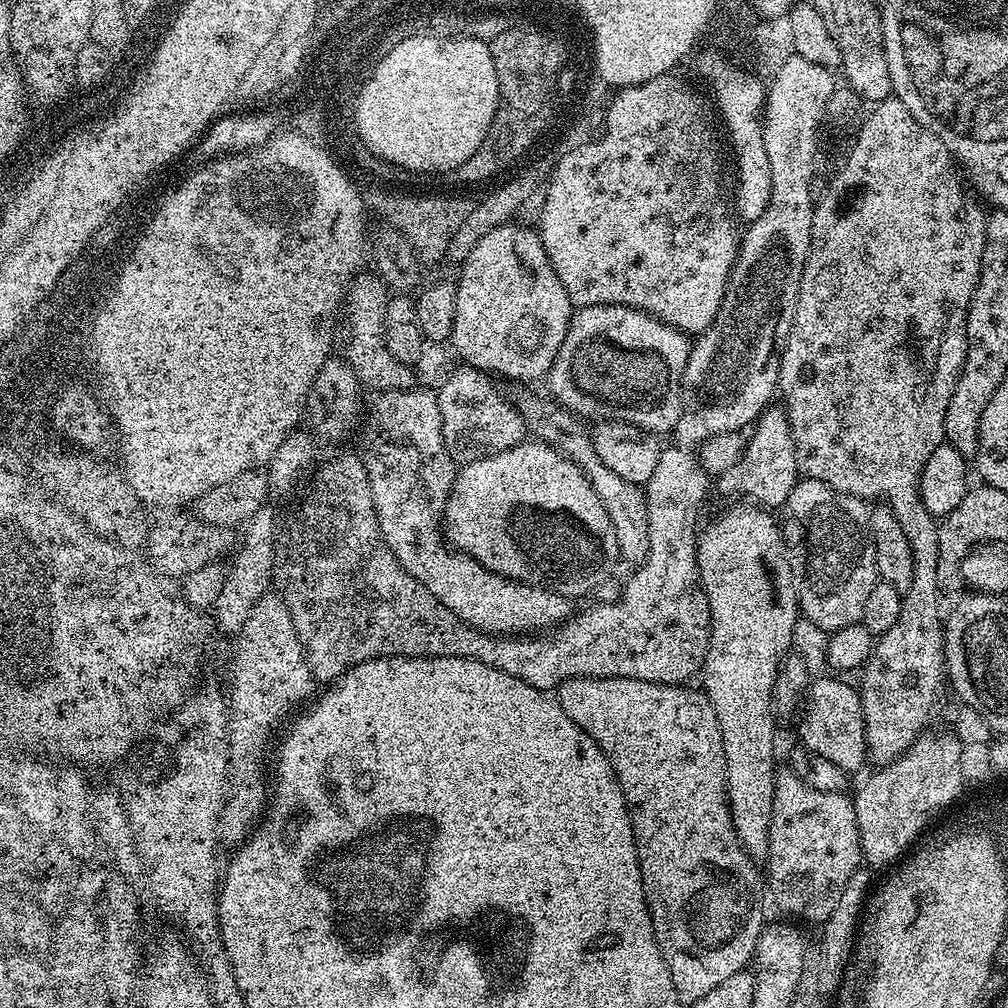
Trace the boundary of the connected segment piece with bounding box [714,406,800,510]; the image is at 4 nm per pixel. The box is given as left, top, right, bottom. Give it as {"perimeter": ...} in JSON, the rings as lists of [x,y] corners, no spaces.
{"perimeter":[[[769,406],[755,420],[751,432],[741,460],[718,476],[715,491],[717,488],[724,496],[737,496],[737,501],[755,504],[765,510],[783,509],[786,498],[790,498],[790,490],[794,490],[800,470],[788,415],[783,407]]]}

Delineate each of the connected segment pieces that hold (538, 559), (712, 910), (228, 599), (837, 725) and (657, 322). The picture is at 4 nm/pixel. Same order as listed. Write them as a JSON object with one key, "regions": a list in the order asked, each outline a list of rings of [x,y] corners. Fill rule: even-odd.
{"regions":[[[[525,438],[520,443],[515,444],[510,450],[502,450],[502,454],[494,454],[493,456],[487,456],[481,460],[475,460],[463,465],[457,471],[452,493],[446,502],[443,530],[448,543],[452,547],[460,549],[467,556],[472,556],[482,566],[486,566],[486,570],[511,580],[517,580],[523,584],[549,588],[569,598],[577,598],[576,596],[584,595],[587,597],[589,594],[592,594],[600,583],[606,582],[608,577],[611,577],[616,572],[614,570],[620,560],[614,522],[610,522],[610,514],[606,514],[606,506],[602,506],[602,502],[598,498],[598,494],[594,492],[594,486],[590,486],[586,474],[573,460],[567,460],[561,452],[554,450],[550,445],[544,444],[535,438]]],[[[593,676],[570,678],[555,689],[554,699],[560,709],[606,754],[618,782],[622,786],[622,794],[626,798],[626,806],[630,814],[630,828],[634,830],[634,846],[638,854],[638,866],[642,870],[642,890],[652,915],[654,938],[658,942],[658,950],[662,950],[662,958],[670,970],[670,982],[674,982],[674,990],[678,994],[681,1005],[690,1006],[703,998],[714,986],[719,986],[726,978],[739,971],[747,969],[755,954],[759,934],[766,925],[764,908],[760,905],[760,888],[762,892],[762,872],[757,861],[752,860],[744,847],[738,842],[736,831],[732,825],[732,815],[728,809],[726,794],[726,754],[722,750],[722,730],[718,730],[718,718],[714,714],[714,706],[710,706],[710,698],[699,687],[681,686],[678,684],[655,684],[634,678],[610,678],[595,680]]],[[[272,504],[264,505],[244,526],[244,544],[236,560],[227,569],[227,580],[214,606],[214,620],[222,631],[237,635],[245,626],[254,606],[271,591],[278,566],[278,512]]],[[[827,674],[821,680],[813,679],[803,705],[804,717],[800,720],[800,740],[805,749],[834,762],[847,774],[854,774],[868,760],[868,743],[864,729],[864,715],[860,693],[847,684],[847,679]],[[836,679],[836,680],[835,680]],[[808,700],[808,705],[807,704]]],[[[621,304],[576,308],[562,350],[548,371],[547,391],[560,407],[585,421],[624,420],[646,432],[668,434],[680,417],[680,379],[689,347],[685,333],[641,308]]]]}

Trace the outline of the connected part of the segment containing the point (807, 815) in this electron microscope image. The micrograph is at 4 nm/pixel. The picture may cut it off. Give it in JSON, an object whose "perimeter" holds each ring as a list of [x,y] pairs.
{"perimeter":[[[791,770],[781,771],[776,777],[774,810],[770,814],[766,888],[767,891],[768,888],[772,891],[772,900],[785,912],[783,915],[795,918],[805,925],[823,925],[830,918],[830,914],[834,914],[834,906],[838,906],[838,898],[842,898],[846,882],[850,882],[861,864],[858,818],[852,800],[843,792],[826,793],[814,790]]]}

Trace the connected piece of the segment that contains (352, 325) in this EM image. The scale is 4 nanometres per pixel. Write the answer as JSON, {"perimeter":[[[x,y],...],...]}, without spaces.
{"perimeter":[[[357,275],[344,297],[343,315],[338,321],[334,337],[334,348],[338,356],[354,370],[365,389],[379,394],[390,390],[402,390],[417,383],[413,365],[398,362],[386,346],[386,310],[390,299],[390,288],[378,275]]]}

